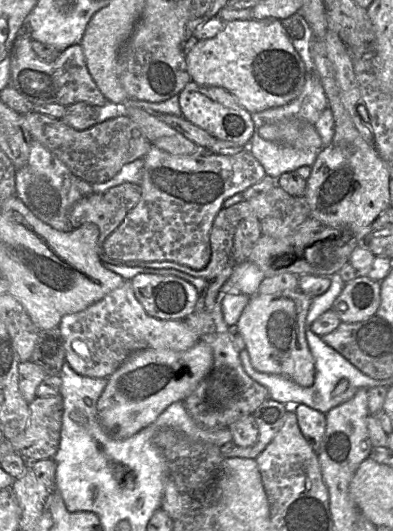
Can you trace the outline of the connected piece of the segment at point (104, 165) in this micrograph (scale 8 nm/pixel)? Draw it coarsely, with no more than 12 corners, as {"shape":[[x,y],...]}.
{"shape":[[23,114],[31,140],[74,176],[110,180],[152,145],[125,114],[73,129]]}

